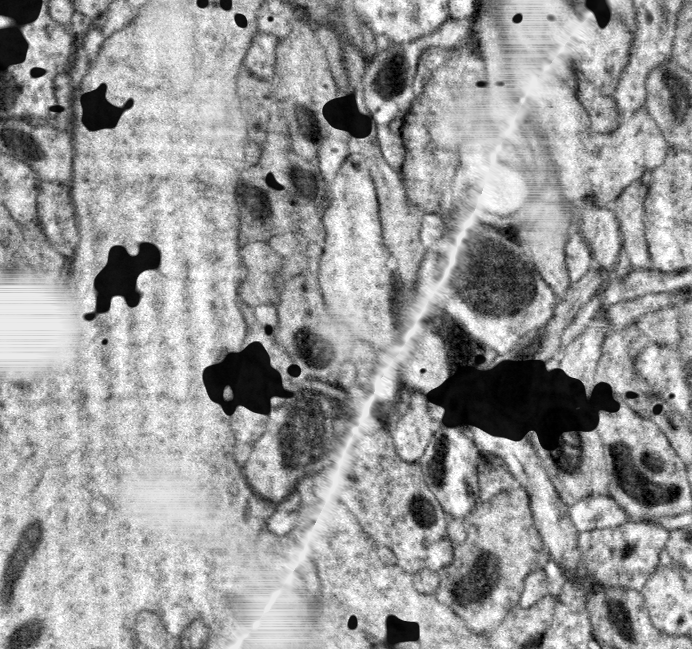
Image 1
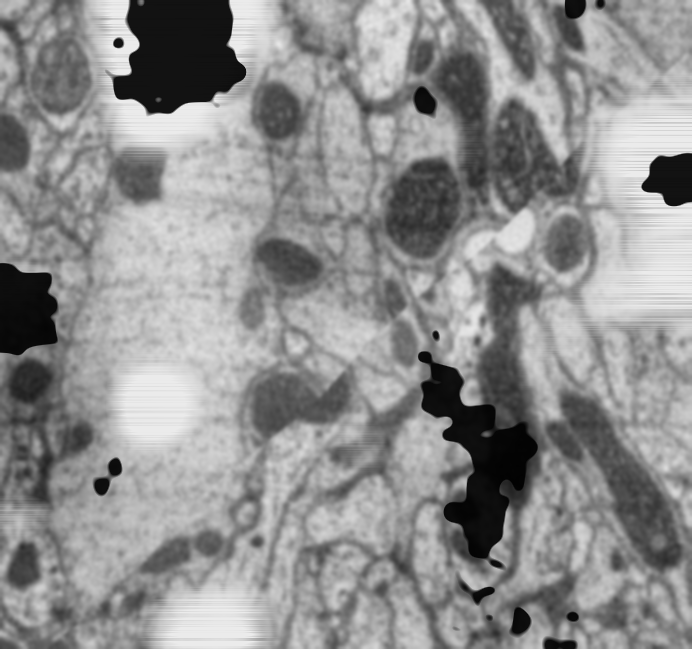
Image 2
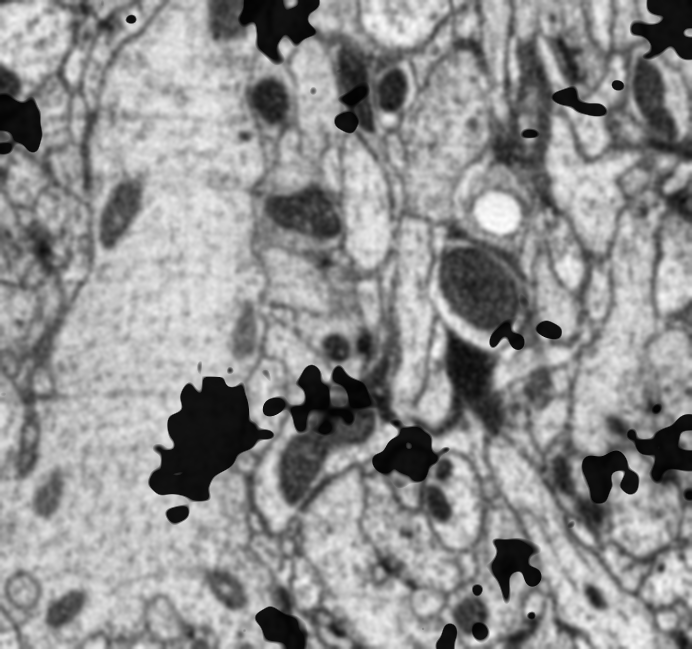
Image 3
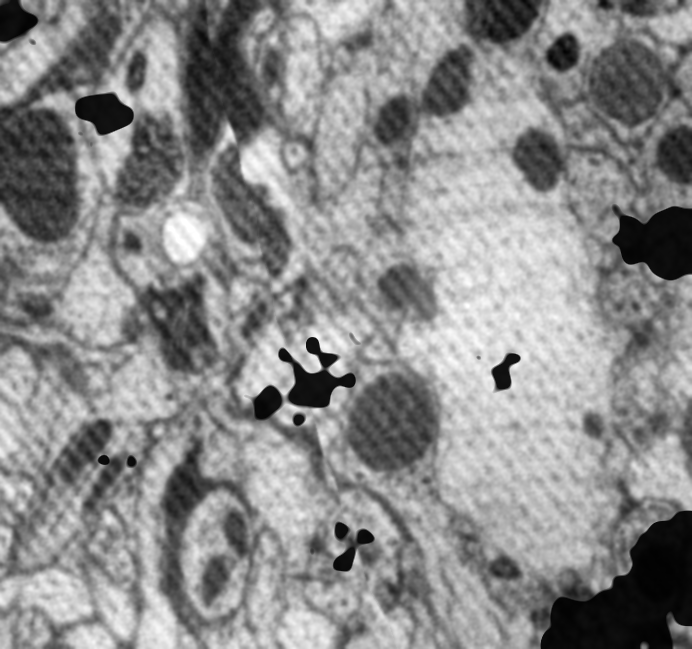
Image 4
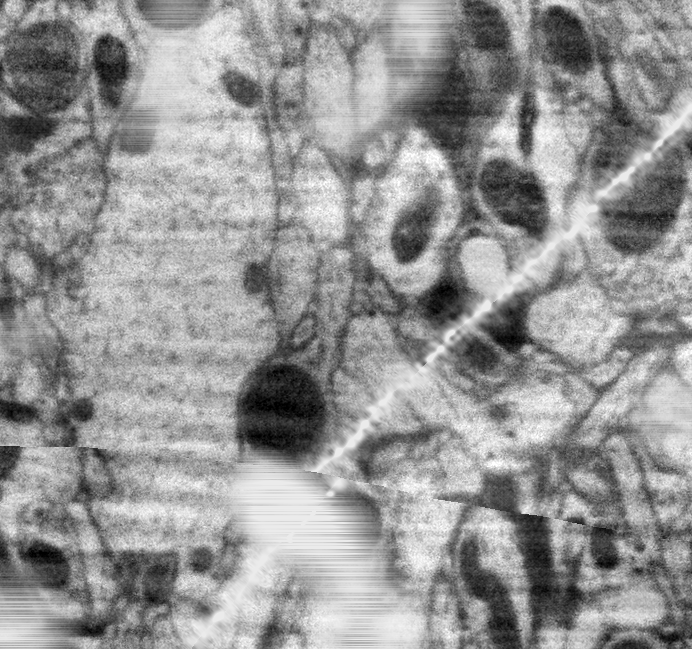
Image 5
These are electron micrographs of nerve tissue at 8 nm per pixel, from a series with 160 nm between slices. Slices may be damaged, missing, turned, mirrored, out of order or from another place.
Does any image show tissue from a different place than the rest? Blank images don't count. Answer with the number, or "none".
none

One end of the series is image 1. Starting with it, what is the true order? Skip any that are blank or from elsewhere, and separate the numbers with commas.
1, 3, 2, 4, 5

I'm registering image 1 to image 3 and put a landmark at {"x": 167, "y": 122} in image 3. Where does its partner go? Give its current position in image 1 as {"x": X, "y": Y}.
{"x": 162, "y": 130}

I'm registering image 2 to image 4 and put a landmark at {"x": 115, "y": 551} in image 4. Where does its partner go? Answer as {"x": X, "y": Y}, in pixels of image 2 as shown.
{"x": 583, "y": 557}

